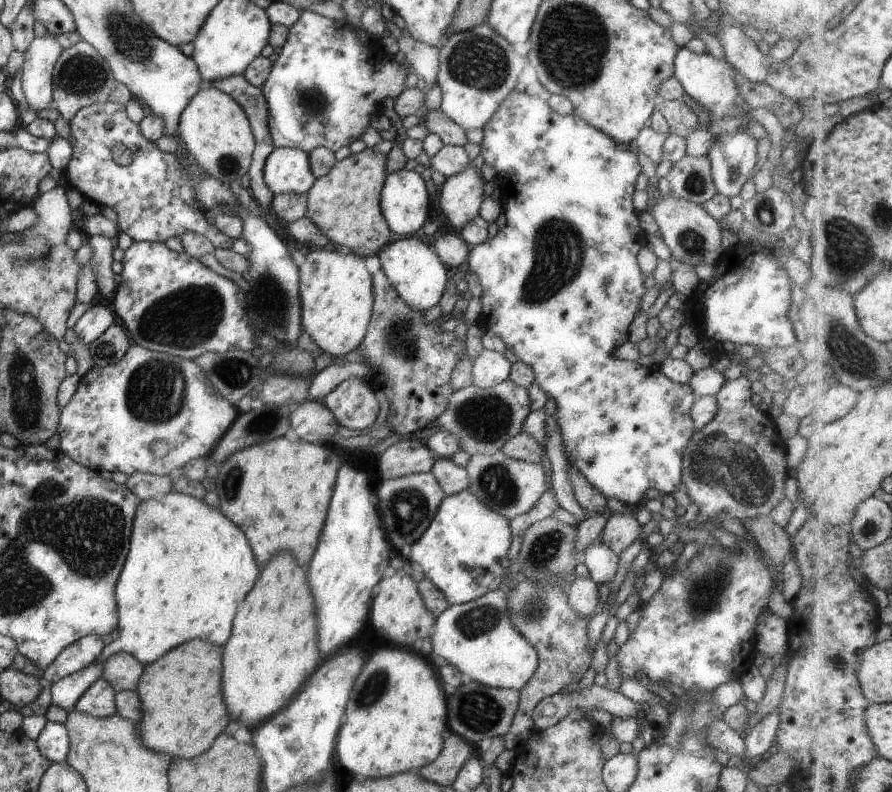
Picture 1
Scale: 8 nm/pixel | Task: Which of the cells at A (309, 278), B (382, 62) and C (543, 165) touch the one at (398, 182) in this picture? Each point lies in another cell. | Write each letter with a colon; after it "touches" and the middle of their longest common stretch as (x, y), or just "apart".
A: apart
B: apart
C: apart

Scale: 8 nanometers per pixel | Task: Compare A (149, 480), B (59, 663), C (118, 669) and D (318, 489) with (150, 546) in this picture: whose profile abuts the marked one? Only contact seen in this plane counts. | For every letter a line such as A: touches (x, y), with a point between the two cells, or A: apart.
A: touches (155, 498)
B: touches (99, 652)
C: touches (126, 653)
D: touches (242, 533)

